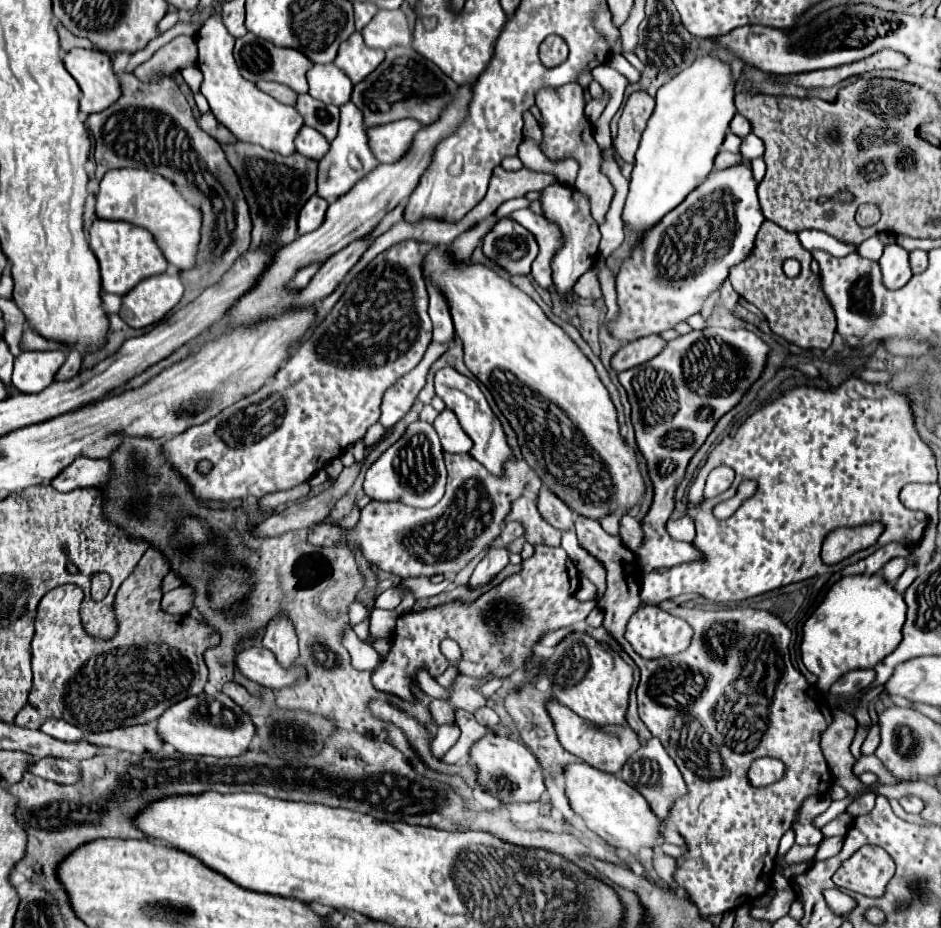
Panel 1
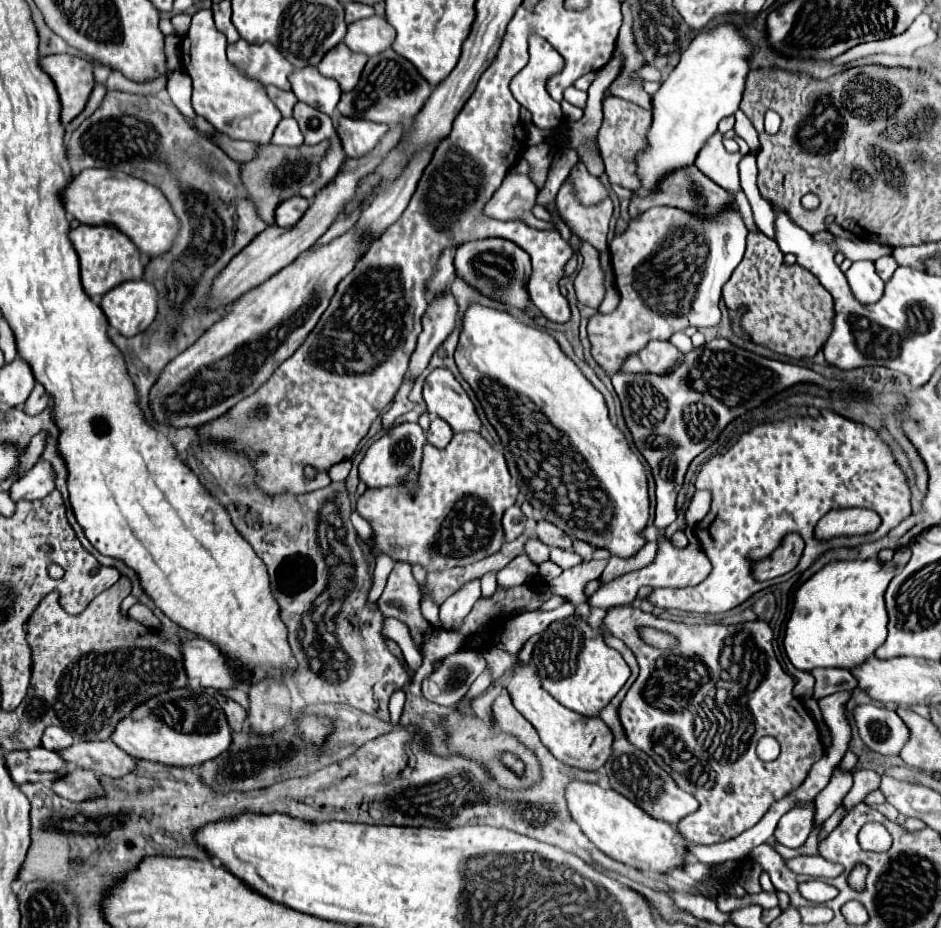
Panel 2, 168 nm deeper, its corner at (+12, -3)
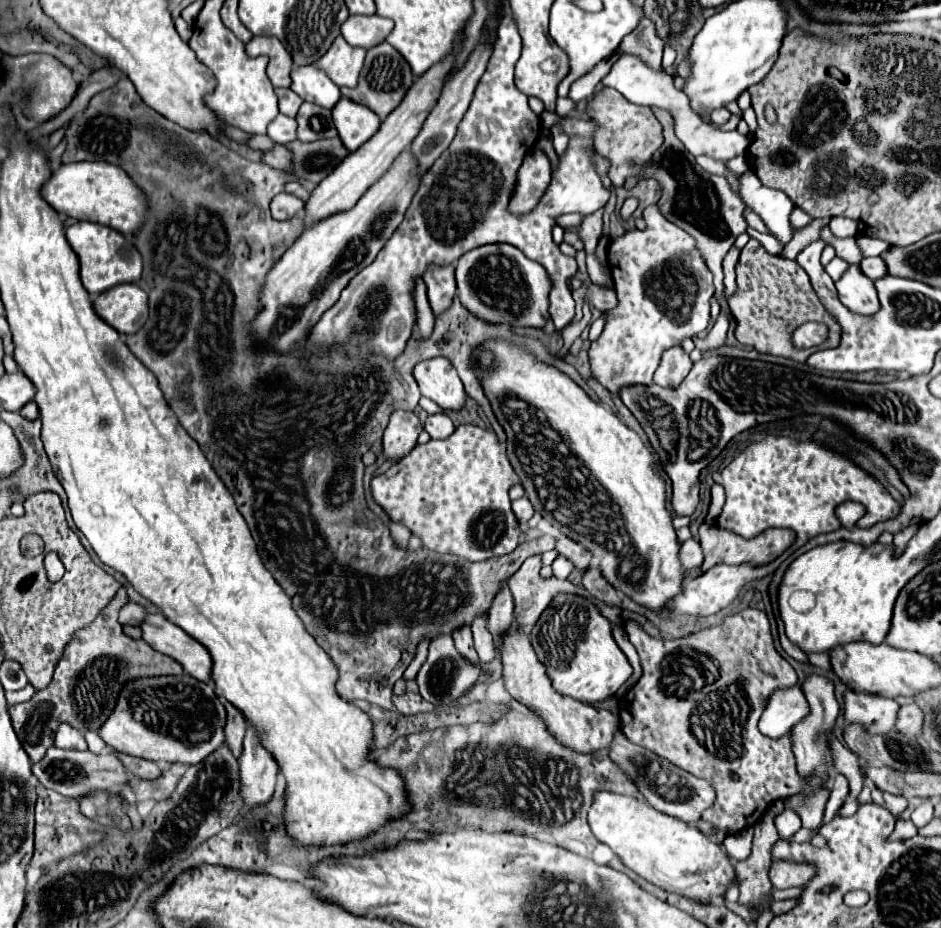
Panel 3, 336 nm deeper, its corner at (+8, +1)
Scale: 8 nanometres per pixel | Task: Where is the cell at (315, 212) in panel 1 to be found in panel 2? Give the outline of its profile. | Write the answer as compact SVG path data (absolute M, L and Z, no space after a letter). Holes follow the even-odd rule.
M293 196L279 204L279 208L275 210L275 222L281 228L291 228L299 222L299 218L303 218L307 208L309 208L309 202L303 196Z

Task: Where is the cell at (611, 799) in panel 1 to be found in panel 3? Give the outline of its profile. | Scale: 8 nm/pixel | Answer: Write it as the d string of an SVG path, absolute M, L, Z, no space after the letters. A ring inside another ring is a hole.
M597 792L589 810L589 826L595 838L607 844L629 870L665 892L711 904L711 898L725 898L725 892L737 884L735 868L721 844L683 820L661 814L645 800Z

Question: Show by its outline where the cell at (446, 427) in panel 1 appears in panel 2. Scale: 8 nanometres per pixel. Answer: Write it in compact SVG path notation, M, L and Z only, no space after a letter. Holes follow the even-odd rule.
M441 418L431 420L431 426L427 430L429 444L433 444L435 448L445 448L451 442L451 436L453 436L453 430L447 426L445 420L441 420Z

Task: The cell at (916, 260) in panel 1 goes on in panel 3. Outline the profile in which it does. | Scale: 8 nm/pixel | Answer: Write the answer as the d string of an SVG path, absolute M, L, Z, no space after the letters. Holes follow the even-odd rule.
M863 258L859 268L871 280L879 280L879 278L883 278L887 274L887 266L885 266L883 258Z

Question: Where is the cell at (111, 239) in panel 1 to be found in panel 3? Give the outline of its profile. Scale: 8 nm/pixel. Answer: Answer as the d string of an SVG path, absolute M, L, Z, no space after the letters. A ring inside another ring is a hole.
M75 222L65 230L65 238L79 256L81 282L91 296L97 296L117 284L137 282L141 276L141 256L121 232L93 222Z

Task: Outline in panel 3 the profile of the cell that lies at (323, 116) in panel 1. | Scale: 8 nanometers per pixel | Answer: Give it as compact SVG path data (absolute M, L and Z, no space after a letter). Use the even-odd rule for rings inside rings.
M303 102L297 112L297 138L301 142L313 142L319 138L333 138L337 136L337 130L331 120L331 110L321 108L311 102Z

